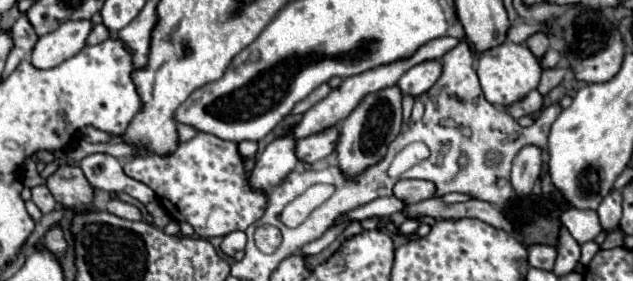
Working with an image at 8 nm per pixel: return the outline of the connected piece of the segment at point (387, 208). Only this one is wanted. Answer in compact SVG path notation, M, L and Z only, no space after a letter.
M394 196L378 198L378 200L372 200L370 204L364 204L364 206L352 210L350 214L342 216L338 222L348 220L348 218L352 218L352 220L364 220L364 218L372 218L372 216L390 216L390 214L398 212L398 208L402 208L402 204L404 202L398 200L398 198L394 198Z

